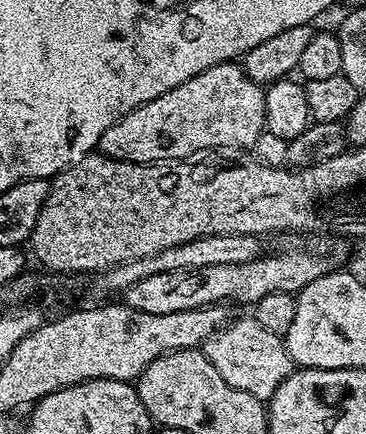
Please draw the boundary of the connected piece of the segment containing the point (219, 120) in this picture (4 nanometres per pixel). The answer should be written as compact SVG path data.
M239 62L219 63L198 73L198 77L190 77L190 81L170 89L170 93L162 93L162 97L154 97L154 101L146 101L146 105L126 113L126 117L102 133L99 150L111 159L125 159L131 163L158 163L184 161L199 156L196 155L199 151L212 151L215 147L255 148L260 135L266 131L264 93L265 88L250 81Z

